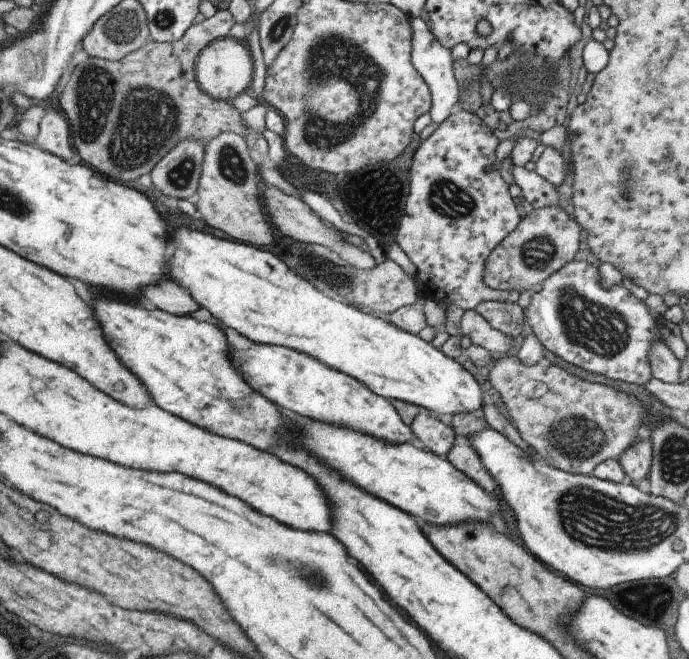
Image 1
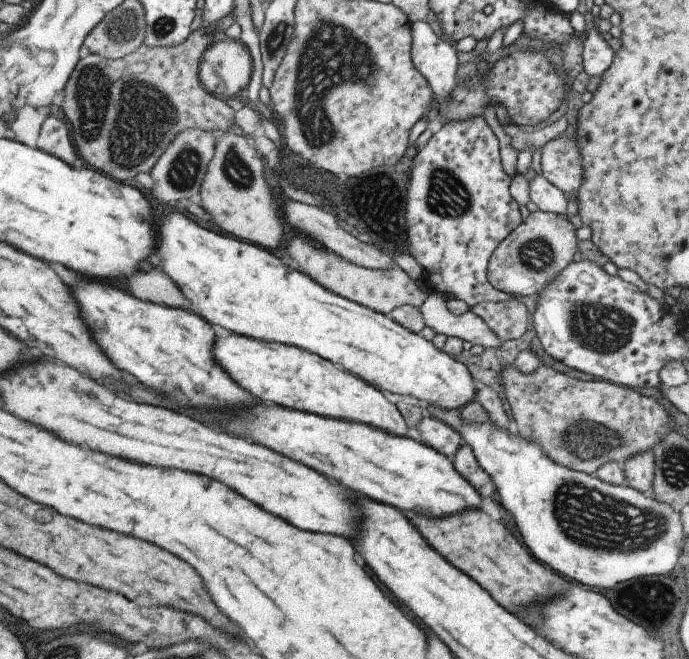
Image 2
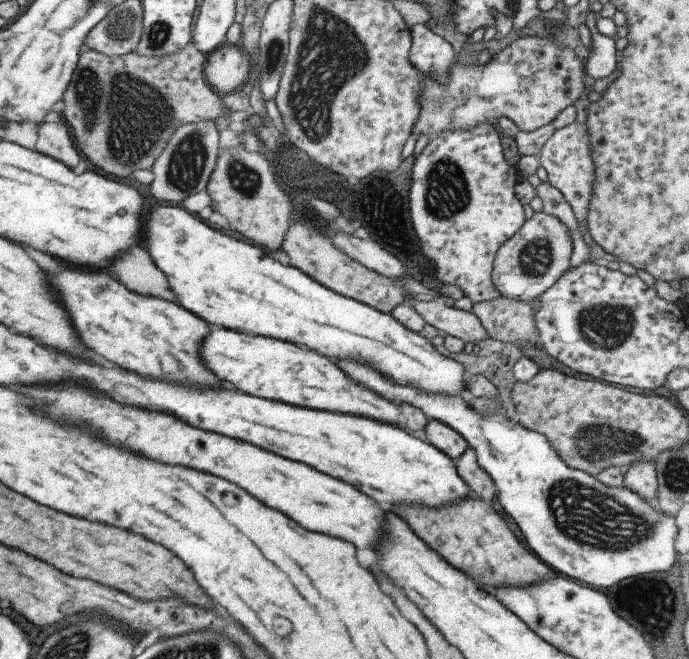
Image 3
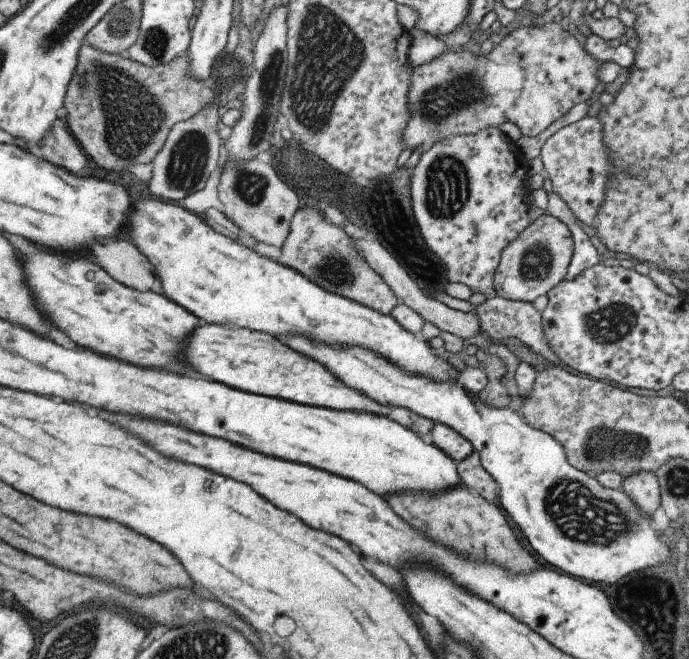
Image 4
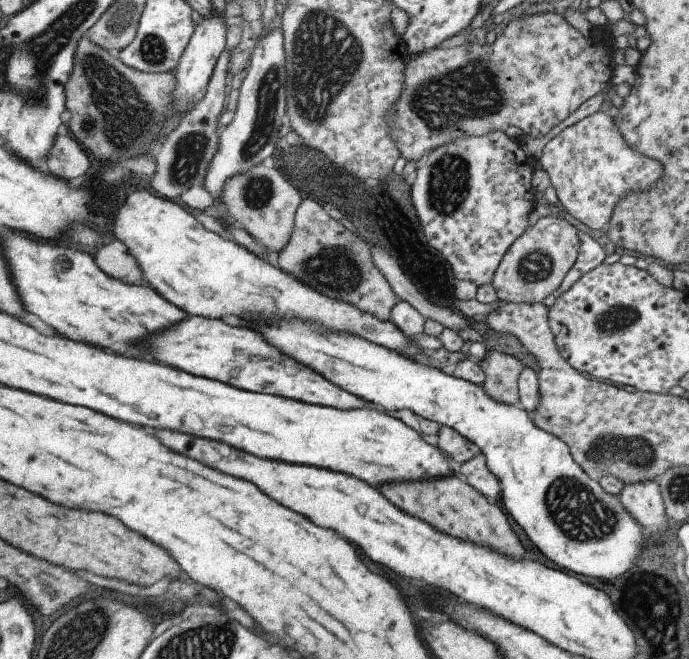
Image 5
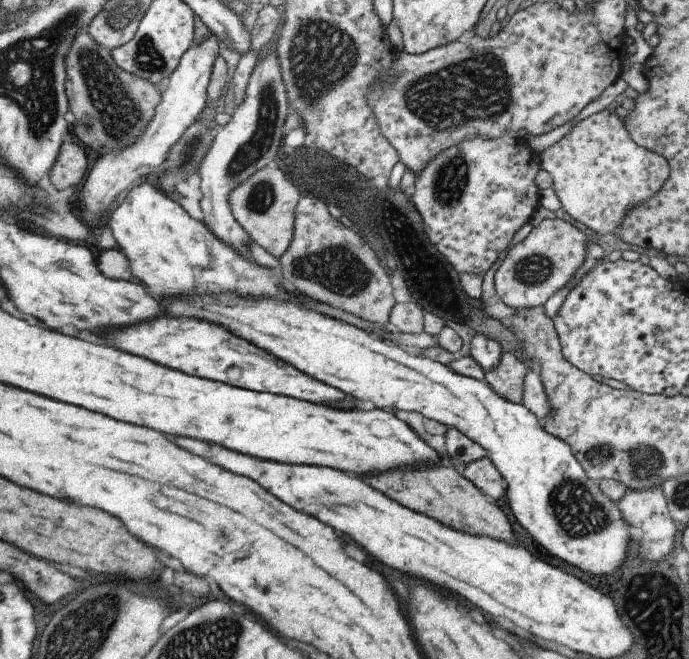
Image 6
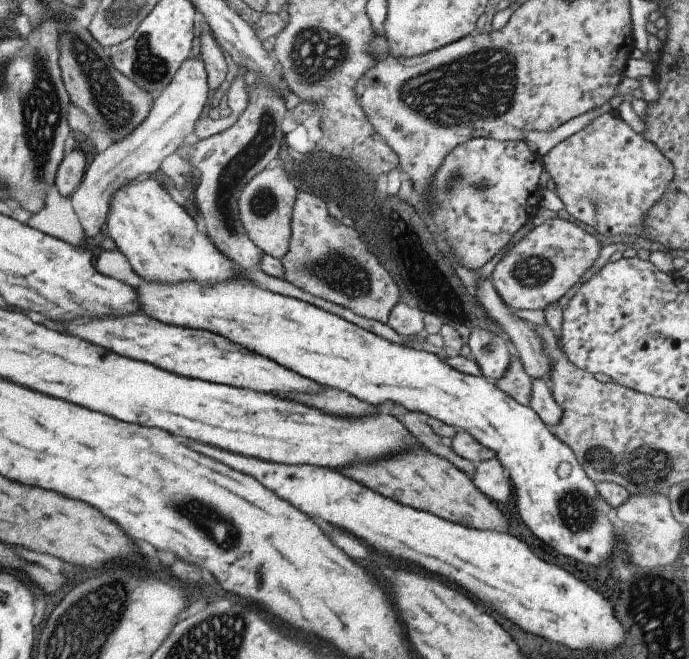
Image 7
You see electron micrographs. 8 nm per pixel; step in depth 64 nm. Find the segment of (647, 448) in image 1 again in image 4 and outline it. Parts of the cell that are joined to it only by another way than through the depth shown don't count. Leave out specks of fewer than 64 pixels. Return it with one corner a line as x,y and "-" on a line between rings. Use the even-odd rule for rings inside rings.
639,471
627,475
622,479
621,490
636,504
636,507
647,516
652,518
653,511
660,506
660,488
656,473

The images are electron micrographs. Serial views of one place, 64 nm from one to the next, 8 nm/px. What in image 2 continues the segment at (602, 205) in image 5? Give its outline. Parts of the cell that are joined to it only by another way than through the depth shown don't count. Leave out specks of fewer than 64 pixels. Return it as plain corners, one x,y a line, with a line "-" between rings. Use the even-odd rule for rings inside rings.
562,132
557,138
542,146
539,160
542,175
563,194
572,196
576,202
574,196
582,179
576,137
566,138

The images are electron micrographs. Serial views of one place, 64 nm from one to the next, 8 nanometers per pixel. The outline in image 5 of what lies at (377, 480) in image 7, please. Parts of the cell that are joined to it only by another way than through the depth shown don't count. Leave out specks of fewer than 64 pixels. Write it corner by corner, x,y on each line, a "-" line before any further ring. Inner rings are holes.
455,474
442,479
433,478
430,481
387,484
383,488
379,488
379,492
395,508
399,508
401,512
405,512
409,516
425,520
437,532
443,532
443,534
453,536
457,540
467,540
467,542
477,544
477,546
491,548
493,552
499,552
499,554
509,556
513,560
525,558
523,546
519,544
517,536
513,534
513,530
509,527
507,518
499,506
488,501

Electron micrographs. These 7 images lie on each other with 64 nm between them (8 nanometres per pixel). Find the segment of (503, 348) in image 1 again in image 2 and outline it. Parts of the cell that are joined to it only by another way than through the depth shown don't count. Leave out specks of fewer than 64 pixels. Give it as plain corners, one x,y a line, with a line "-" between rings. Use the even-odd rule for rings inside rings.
428,292
424,303
418,306
425,327
431,327
436,333
445,334
446,337
457,337
483,348
503,345
500,338
473,311
453,316
445,308
445,300
435,292

